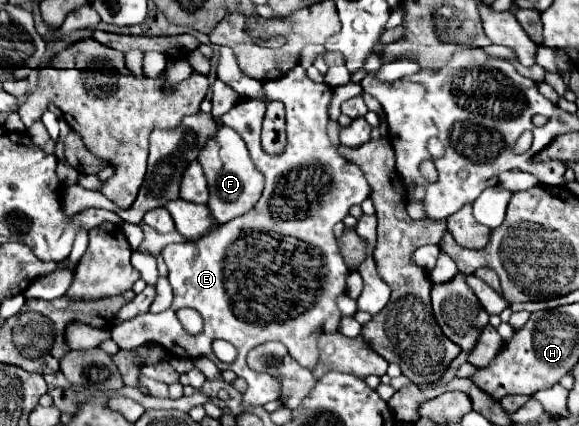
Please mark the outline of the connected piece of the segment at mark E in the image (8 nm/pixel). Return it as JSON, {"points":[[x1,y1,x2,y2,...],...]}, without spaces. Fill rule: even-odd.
{"points":[[297,65,285,77,263,83,263,89,267,97,265,101,241,99,241,103,237,103,229,113,225,113,225,123,243,137,255,167,265,175,265,189,261,199,249,213,215,227,213,231,209,231,207,235,195,241,167,245,163,249,163,259,169,267,169,281,175,295,173,305,163,313,145,313,141,317,123,321,111,331,119,349,135,349,142,344,154,343,165,347,167,353,171,353,173,357,187,357,187,359,209,357,221,371,223,369,235,371,237,377,243,377,249,385,247,392,243,394,243,405,249,407,275,401,279,399,279,391,281,391,281,383,275,377,251,371,247,367,245,357,253,347,265,341,281,341,291,349,293,359,297,359,303,367,313,367,317,363,319,333,333,333,339,329,341,311,337,309,335,299,341,293,345,293,345,277,349,269,341,259,341,253,333,235,333,225,347,217,351,205,363,203,371,193,371,187,367,185,361,169,355,163,345,161,327,137,329,105,333,95,329,85,311,81,305,69],[267,101,283,101,285,105,287,145,281,155,269,155,261,147,261,123,265,117],[183,307,191,307,201,313,203,331,199,335,187,333,181,321,177,319,177,311],[215,339,225,339,231,345,235,345,237,359,233,363,221,363,215,357,211,349,211,343]]}

